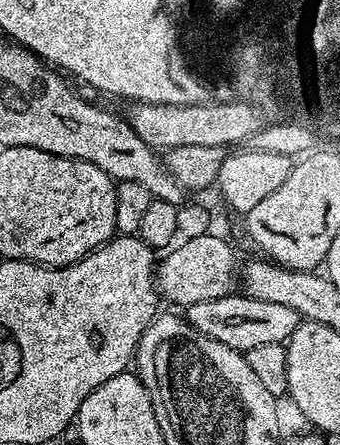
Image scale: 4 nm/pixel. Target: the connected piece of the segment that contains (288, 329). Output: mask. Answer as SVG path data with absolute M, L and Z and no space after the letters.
M242 294L213 298L209 302L193 302L186 305L185 318L201 335L244 354L253 350L253 346L261 346L265 342L283 344L301 323L299 315L289 310L289 306L281 306L278 302L261 302L257 298Z

